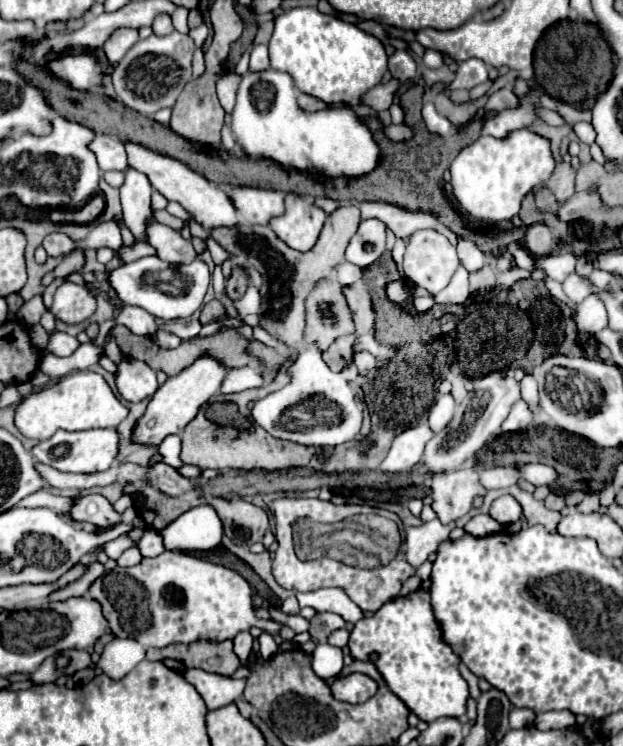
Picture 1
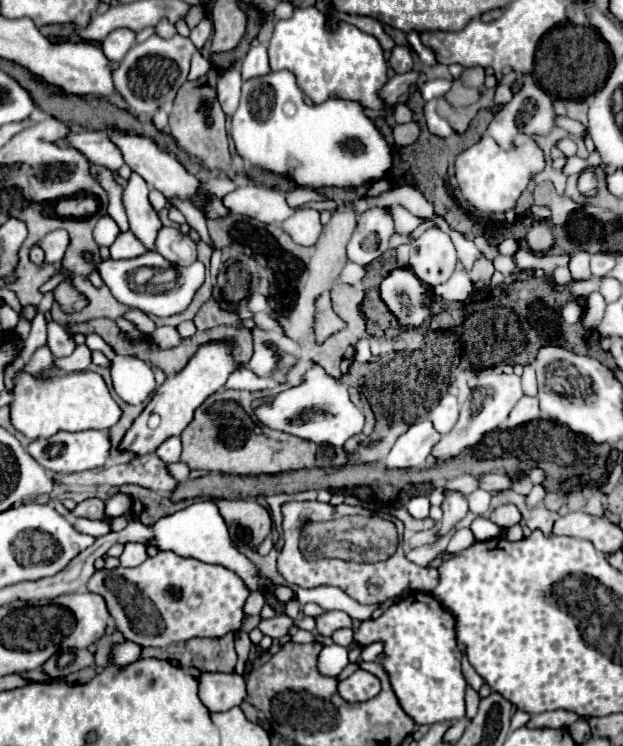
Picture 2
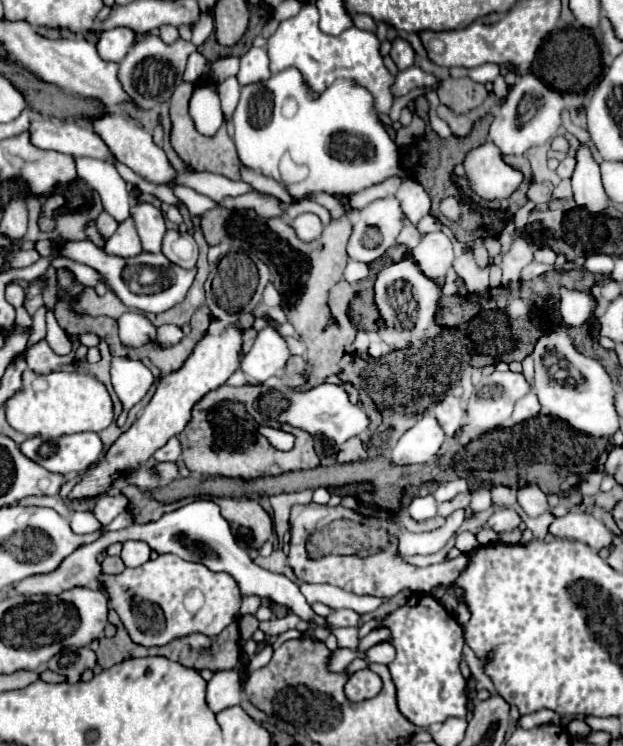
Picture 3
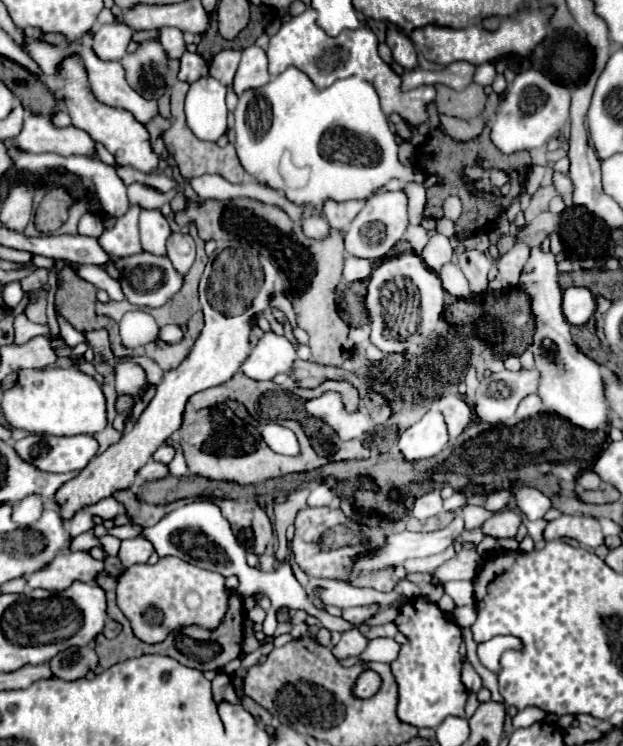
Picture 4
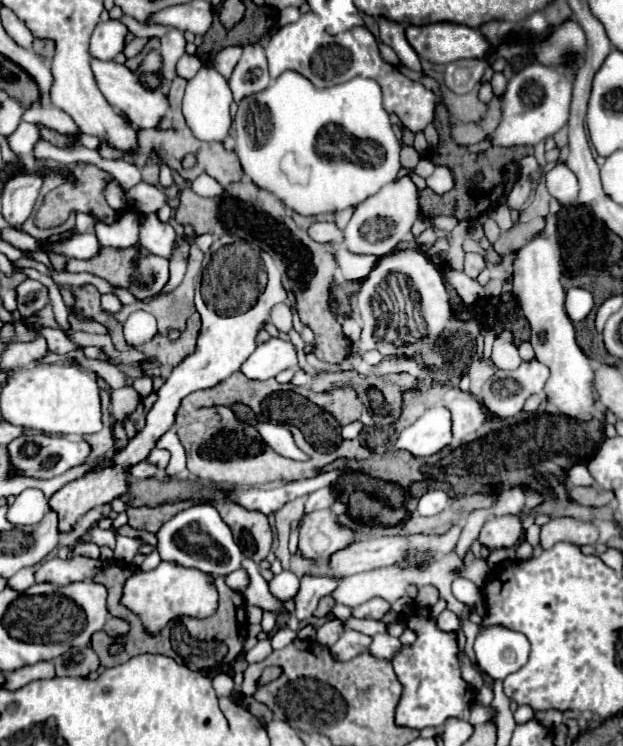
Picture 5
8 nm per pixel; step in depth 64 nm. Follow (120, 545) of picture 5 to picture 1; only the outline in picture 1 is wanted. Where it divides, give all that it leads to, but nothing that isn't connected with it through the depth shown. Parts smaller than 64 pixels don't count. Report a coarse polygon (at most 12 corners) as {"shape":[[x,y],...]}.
{"shape":[[138,548],[128,550],[116,560],[116,564],[136,566],[142,556]]}

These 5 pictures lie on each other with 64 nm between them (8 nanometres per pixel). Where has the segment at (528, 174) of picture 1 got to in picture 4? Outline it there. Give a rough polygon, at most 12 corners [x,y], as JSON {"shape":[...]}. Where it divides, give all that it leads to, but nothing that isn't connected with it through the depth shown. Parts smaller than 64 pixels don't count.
{"shape":[[488,168],[488,180],[494,188],[502,188],[510,180],[504,170]]}

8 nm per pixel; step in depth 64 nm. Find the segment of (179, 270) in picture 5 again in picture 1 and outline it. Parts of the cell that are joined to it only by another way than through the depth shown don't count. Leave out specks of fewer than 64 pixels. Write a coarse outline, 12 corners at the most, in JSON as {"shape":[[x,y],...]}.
{"shape":[[146,222],[146,240],[168,264],[196,258],[178,230]]}

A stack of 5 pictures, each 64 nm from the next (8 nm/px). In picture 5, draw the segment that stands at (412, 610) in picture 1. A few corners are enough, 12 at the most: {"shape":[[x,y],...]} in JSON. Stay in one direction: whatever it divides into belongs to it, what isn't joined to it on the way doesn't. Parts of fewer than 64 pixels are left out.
{"shape":[[430,608],[404,612],[416,634],[392,660],[404,688],[396,724],[442,726],[474,700],[458,634]]}

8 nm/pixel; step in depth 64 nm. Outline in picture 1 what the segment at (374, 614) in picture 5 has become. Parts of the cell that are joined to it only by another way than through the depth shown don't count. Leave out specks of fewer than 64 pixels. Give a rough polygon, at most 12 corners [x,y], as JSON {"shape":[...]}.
{"shape":[[318,612],[308,634],[322,644],[344,620],[332,612]]}

